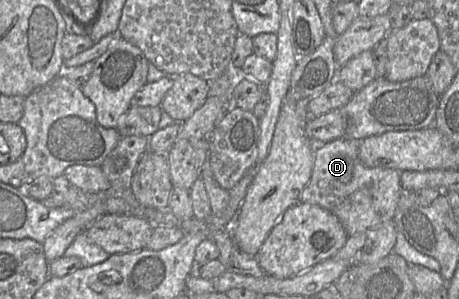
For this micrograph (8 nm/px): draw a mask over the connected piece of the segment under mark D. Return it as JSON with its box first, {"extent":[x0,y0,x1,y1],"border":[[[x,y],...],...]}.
{"extent":[300,137,401,236],"border":[[[342,137],[316,144],[312,175],[300,198],[300,202],[317,204],[334,214],[348,236],[393,220],[401,194],[400,172],[366,167],[359,159],[360,141]]]}

